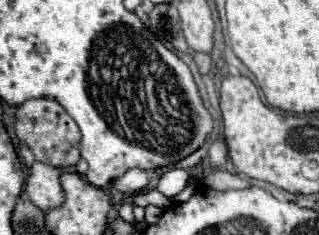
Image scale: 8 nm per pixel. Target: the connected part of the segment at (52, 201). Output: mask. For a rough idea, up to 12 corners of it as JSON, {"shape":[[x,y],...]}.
{"shape":[[36,161],[26,193],[42,211],[60,207],[60,169]]}

